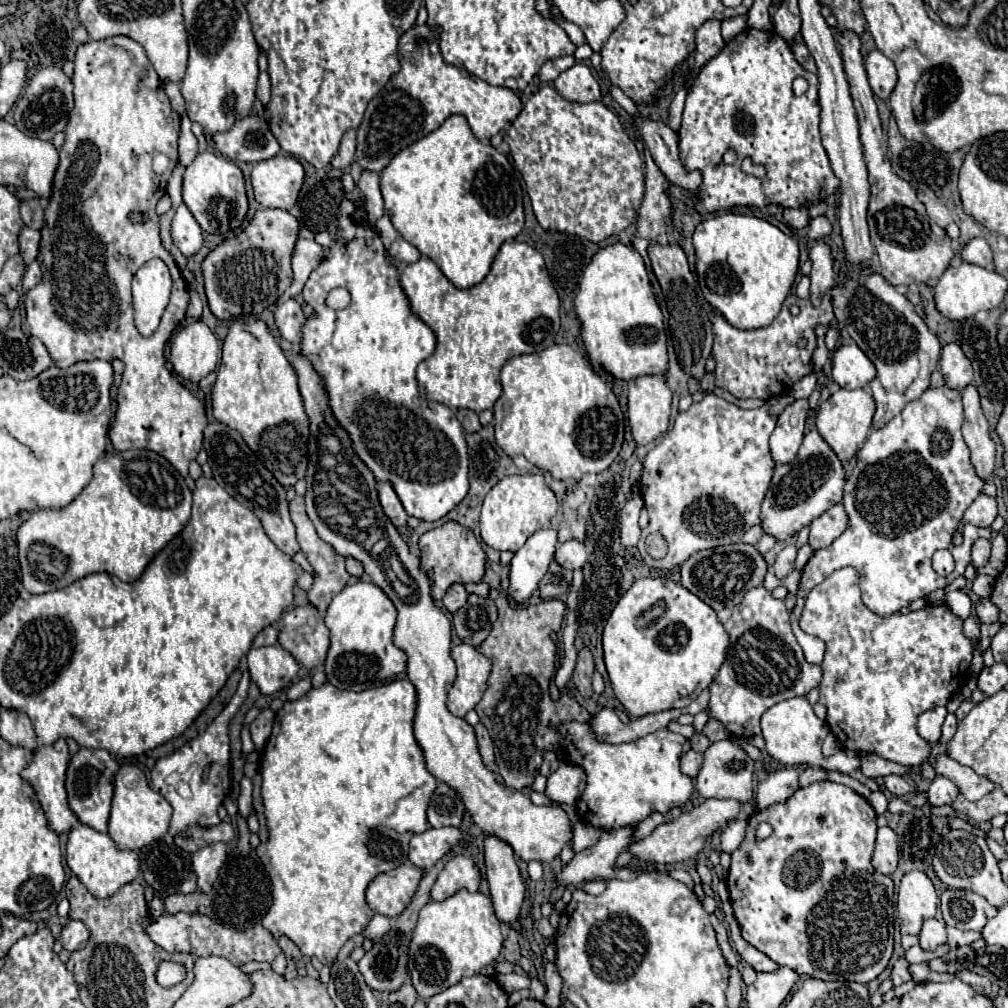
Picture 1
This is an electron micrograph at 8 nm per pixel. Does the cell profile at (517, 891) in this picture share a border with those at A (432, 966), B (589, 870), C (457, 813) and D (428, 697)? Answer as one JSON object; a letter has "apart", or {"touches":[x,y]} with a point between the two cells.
{"A":{"touches":[495,913]},"B":"apart","C":"apart","D":{"touches":[503,842]}}

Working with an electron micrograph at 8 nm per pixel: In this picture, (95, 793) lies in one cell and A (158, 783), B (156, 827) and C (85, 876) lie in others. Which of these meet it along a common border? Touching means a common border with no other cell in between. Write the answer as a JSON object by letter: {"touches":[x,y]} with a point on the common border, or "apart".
{"A":"apart","B":{"touches":[111,799]},"C":{"touches":[92,828]}}

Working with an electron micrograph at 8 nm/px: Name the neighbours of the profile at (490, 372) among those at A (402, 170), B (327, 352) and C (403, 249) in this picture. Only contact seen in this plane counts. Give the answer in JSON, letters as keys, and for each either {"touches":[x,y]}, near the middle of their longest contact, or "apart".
{"A":{"touches":[474,284]},"B":{"touches":[431,353]},"C":{"touches":[412,262]}}

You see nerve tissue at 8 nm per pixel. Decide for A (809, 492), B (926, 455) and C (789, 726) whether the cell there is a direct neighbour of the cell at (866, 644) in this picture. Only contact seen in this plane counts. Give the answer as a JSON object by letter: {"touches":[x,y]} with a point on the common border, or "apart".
{"A":"apart","B":{"touches":[860,597]},"C":{"touches":[851,750]}}

